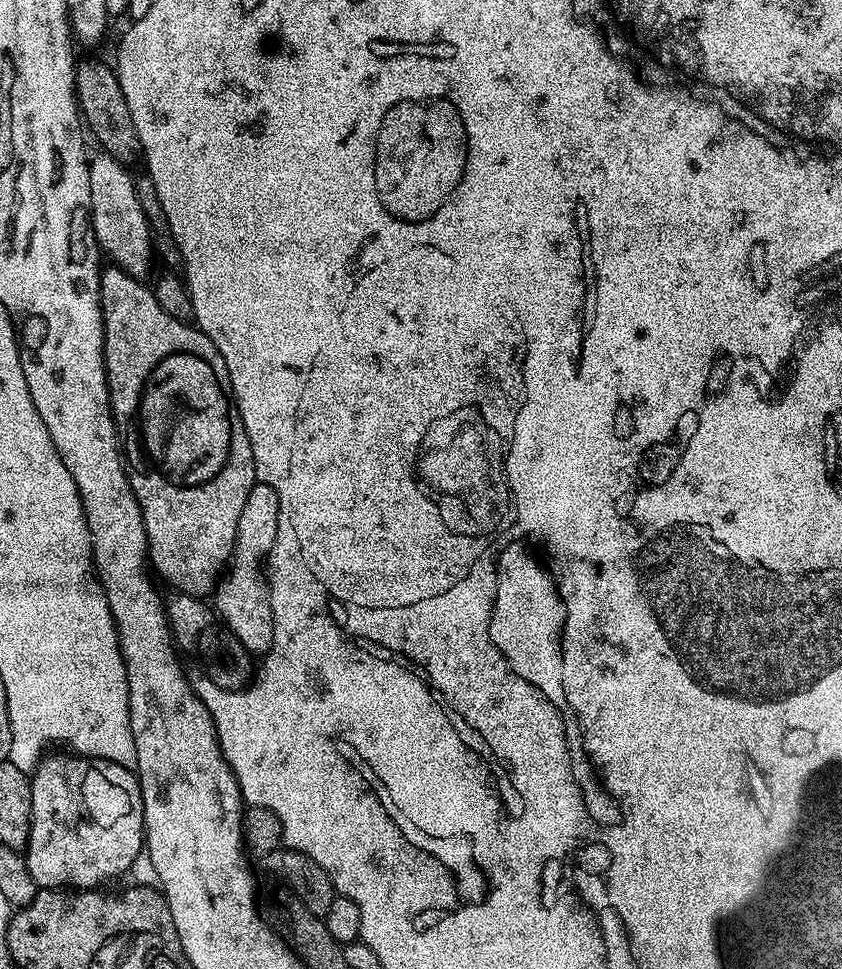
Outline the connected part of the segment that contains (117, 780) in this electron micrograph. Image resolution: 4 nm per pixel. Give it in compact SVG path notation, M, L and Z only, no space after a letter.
M67 754L68 756L45 755L31 773L32 781L32 821L30 822L30 838L26 849L26 859L30 877L40 890L96 890L107 880L115 876L131 873L134 858L138 858L144 851L144 803L140 793L140 782L137 773L131 768L123 768L109 760L93 760L90 756Z

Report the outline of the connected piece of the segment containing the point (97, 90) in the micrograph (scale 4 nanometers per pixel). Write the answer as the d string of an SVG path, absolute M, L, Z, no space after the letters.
M81 59L76 65L76 102L80 105L80 114L91 139L93 136L100 143L99 147L121 164L131 165L131 160L135 156L137 159L140 152L140 139L115 71L100 60Z

